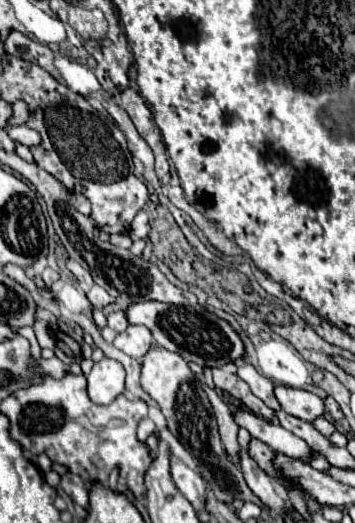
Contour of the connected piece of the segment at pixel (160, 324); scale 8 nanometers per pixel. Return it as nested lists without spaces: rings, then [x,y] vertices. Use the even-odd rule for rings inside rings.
[[[135,302],[129,304],[125,310],[125,316],[129,324],[139,324],[145,326],[155,342],[179,356],[183,356],[187,362],[197,362],[199,366],[209,366],[209,368],[219,368],[231,360],[237,360],[243,356],[243,342],[237,336],[237,332],[221,318],[215,314],[203,310],[201,314],[193,306],[175,306],[175,304],[165,304],[165,302]]]

